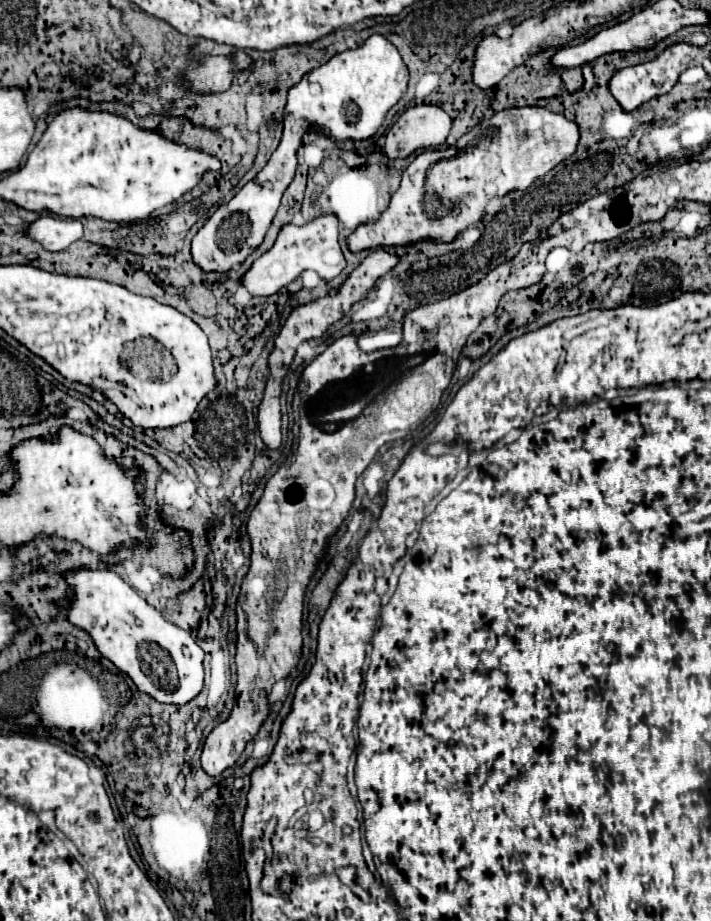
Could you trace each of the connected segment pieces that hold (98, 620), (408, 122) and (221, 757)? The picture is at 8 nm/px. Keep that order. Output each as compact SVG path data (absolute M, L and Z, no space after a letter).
M82 568L78 572L68 572L64 578L76 596L68 608L70 622L92 634L100 654L128 674L140 692L162 704L178 706L188 704L202 692L204 650L188 632L174 626L140 598L118 574L110 570Z
M440 106L408 108L386 134L386 156L408 158L420 148L440 146L450 134L452 118Z
M264 652L258 658L254 656L254 660L250 664L236 664L236 668L238 668L238 672L236 672L238 674L236 704L232 708L230 718L210 732L210 736L204 742L204 750L202 750L202 768L210 776L218 776L226 768L232 768L238 762L246 744L260 732L260 726L264 724L264 720L270 714L268 694L270 694L270 688L276 682L276 678L268 670L262 670L262 660L264 660Z

